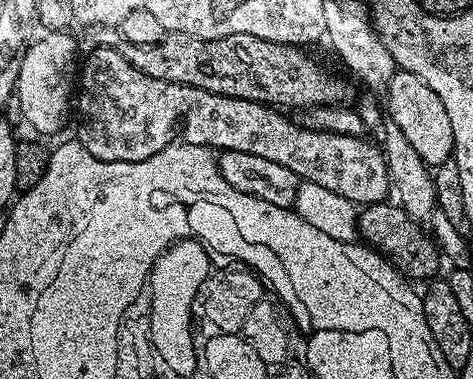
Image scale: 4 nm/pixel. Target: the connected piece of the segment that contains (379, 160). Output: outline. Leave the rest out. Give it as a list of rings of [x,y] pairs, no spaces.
[[[97,46],[86,60],[84,57],[79,68],[79,87],[75,92],[75,136],[88,152],[95,154],[95,158],[107,162],[139,162],[159,154],[159,150],[169,144],[194,144],[227,152],[243,150],[243,154],[255,154],[259,158],[267,158],[267,162],[279,162],[279,166],[287,166],[287,170],[300,176],[302,181],[310,180],[315,182],[315,186],[335,190],[335,194],[343,194],[343,198],[358,206],[380,204],[388,197],[385,196],[388,192],[390,195],[389,167],[384,152],[374,141],[372,144],[369,138],[317,132],[277,112],[280,111],[276,107],[254,100],[240,100],[195,86],[163,82],[163,78],[151,78],[151,74],[135,70],[135,66],[131,66],[131,62],[127,62],[116,47]]]

